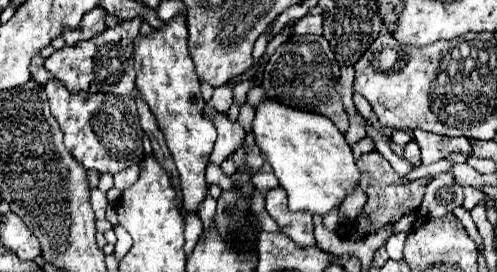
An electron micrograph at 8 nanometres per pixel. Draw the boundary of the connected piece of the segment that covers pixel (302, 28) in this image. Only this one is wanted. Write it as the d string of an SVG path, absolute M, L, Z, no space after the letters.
M305 16L295 24L295 34L321 34L323 18L321 16Z

